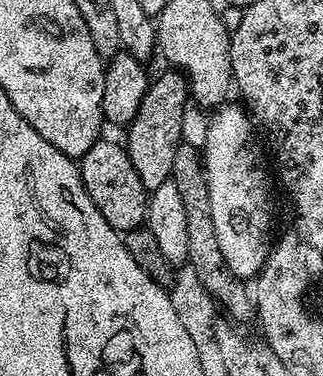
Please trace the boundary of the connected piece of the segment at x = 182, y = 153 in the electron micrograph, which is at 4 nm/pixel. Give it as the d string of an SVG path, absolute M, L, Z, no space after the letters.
M182 144L174 152L174 168L170 181L174 188L178 188L184 211L186 211L186 237L188 245L187 265L192 266L201 280L202 286L212 297L215 305L225 310L227 317L233 323L253 321L254 306L250 301L250 290L248 290L241 279L236 278L228 271L222 260L222 248L218 248L218 236L214 232L214 215L210 213L210 188L204 175L204 164L202 154L188 144Z

